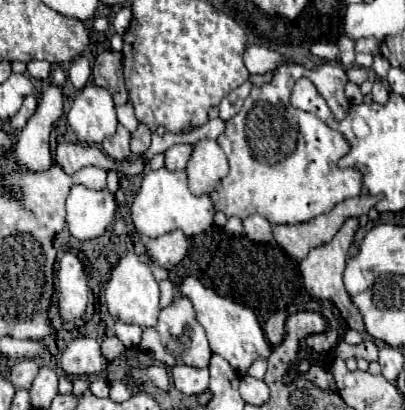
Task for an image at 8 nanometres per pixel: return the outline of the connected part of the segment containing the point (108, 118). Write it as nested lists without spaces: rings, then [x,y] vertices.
[[[86,85],[74,99],[68,113],[68,123],[82,143],[102,143],[104,137],[116,133],[116,105],[108,89],[100,85]]]

